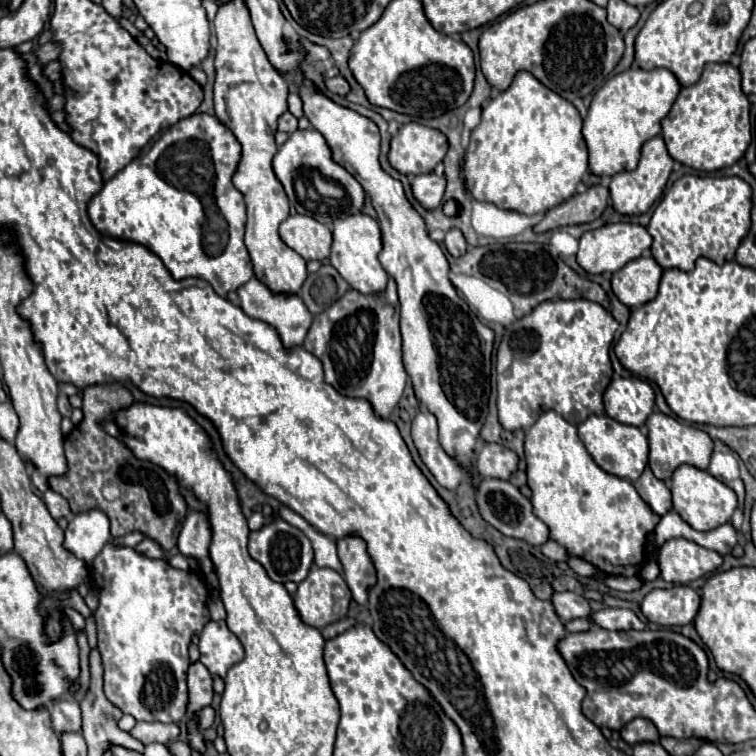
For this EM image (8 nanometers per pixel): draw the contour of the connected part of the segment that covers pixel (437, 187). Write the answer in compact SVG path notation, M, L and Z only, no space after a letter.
M425 173L417 175L411 183L415 199L425 207L425 209L435 209L441 205L443 193L445 193L445 175L435 175L435 173Z

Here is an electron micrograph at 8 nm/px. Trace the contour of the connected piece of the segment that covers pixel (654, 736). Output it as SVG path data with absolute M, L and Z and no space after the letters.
M633 719L631 723L627 723L621 729L621 737L625 743L629 745L637 745L637 743L659 743L659 733L655 729L655 725L647 719Z

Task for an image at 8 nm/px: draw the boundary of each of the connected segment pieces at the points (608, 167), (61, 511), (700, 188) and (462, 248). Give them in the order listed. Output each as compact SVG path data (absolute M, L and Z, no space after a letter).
M629 67L623 73L617 73L611 77L593 97L589 105L589 113L583 121L583 137L589 147L589 169L595 175L615 175L619 171L631 171L637 167L635 159L639 159L641 145L649 141L651 137L661 133L661 119L671 111L677 95L681 91L681 85L677 77L669 69L651 69L645 71L641 67Z
M47 489L47 491L45 491L45 495L43 495L43 501L45 501L45 505L47 505L47 509L49 509L49 513L51 513L51 517L53 517L53 519L61 519L61 517L71 519L71 517L73 517L73 513L71 513L71 507L69 507L67 499L65 499L65 497L61 497L59 493L55 493L55 491Z
M683 175L677 179L671 189L663 195L659 205L653 211L653 217L647 225L647 231L653 237L651 253L663 269L681 269L691 271L699 257L711 259L717 265L723 265L735 257L739 243L745 239L751 227L751 187L741 177L711 177L711 175Z
M449 229L447 237L445 237L445 247L453 257L461 257L467 251L467 241L463 237L461 231L457 229Z

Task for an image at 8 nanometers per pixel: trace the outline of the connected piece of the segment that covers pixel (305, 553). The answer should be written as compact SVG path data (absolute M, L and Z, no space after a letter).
M277 517L273 523L249 535L249 555L255 561L259 561L265 567L267 575L277 583L287 583L287 581L301 583L309 575L315 563L315 551L311 541L305 537L303 531L299 531L297 527L291 527L281 517Z

